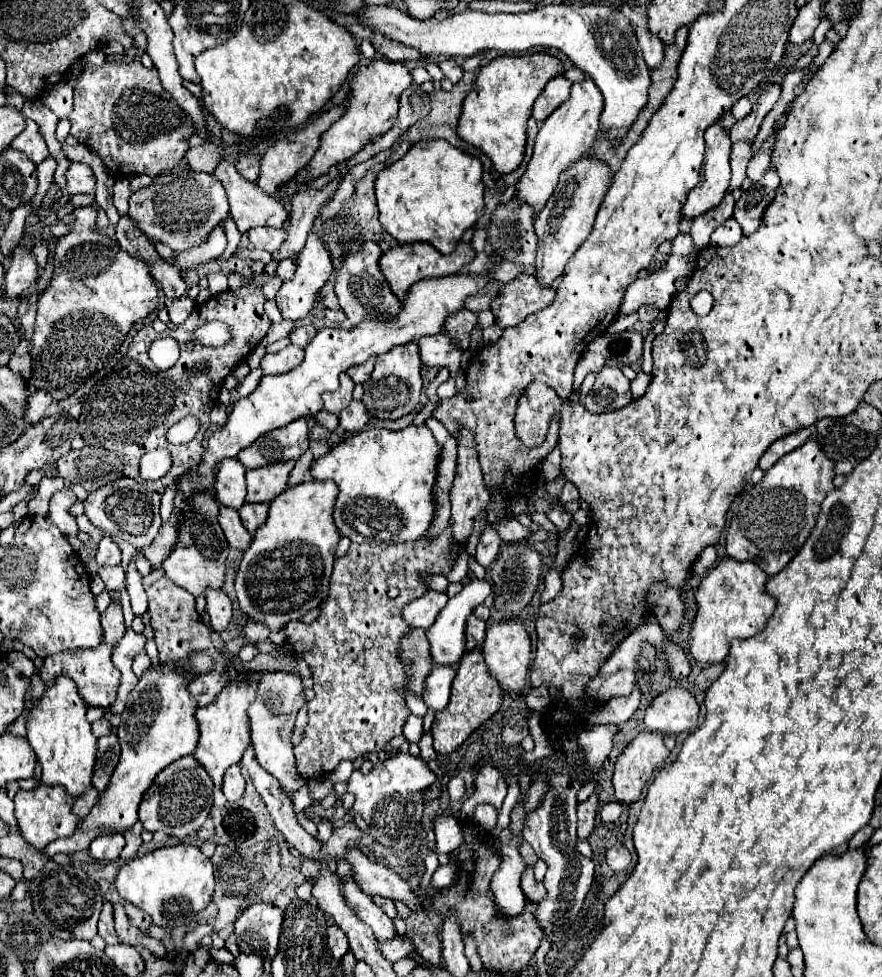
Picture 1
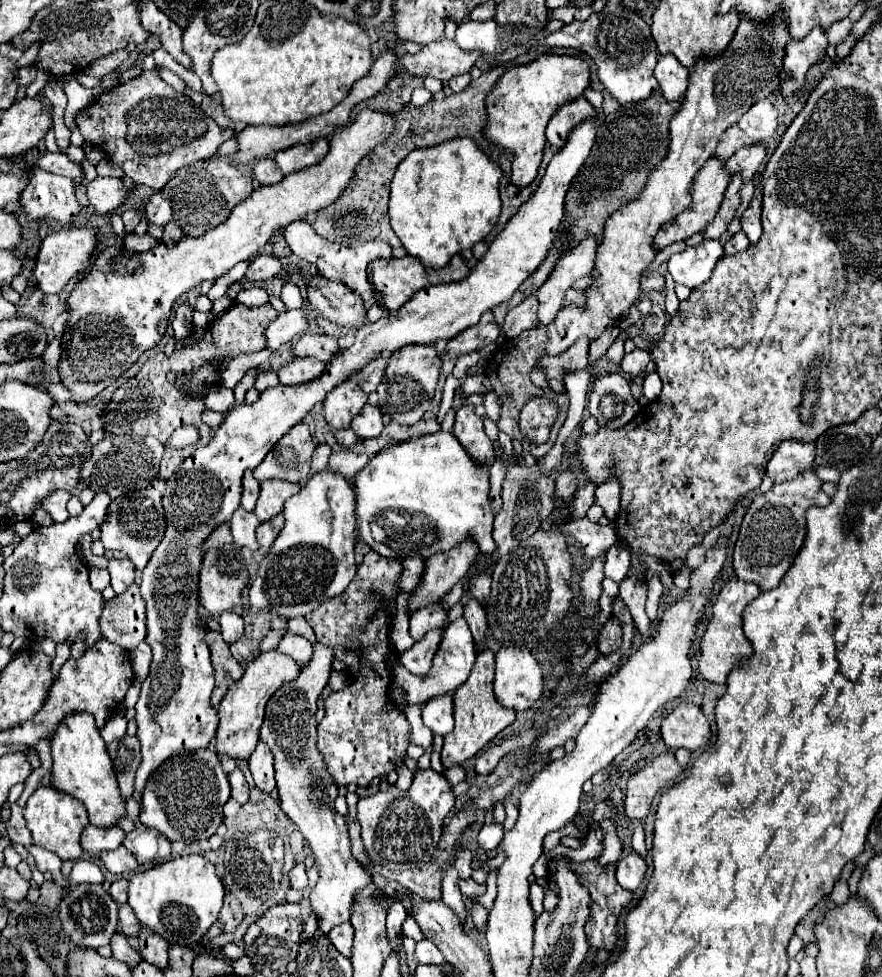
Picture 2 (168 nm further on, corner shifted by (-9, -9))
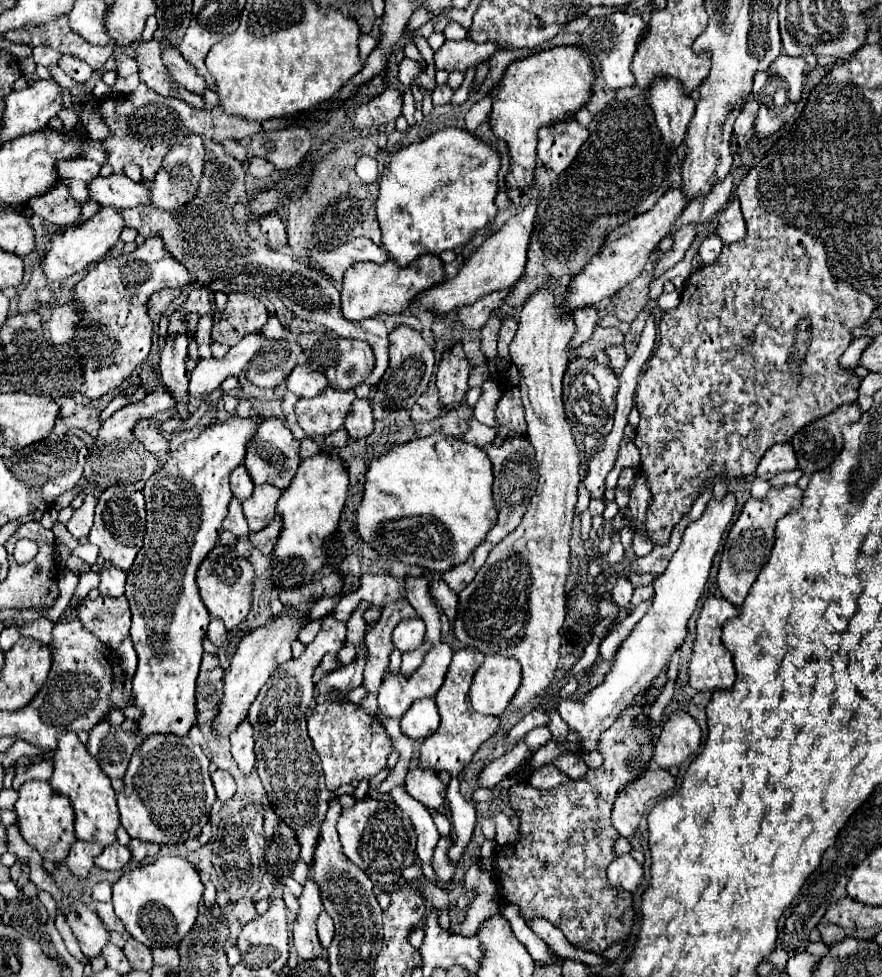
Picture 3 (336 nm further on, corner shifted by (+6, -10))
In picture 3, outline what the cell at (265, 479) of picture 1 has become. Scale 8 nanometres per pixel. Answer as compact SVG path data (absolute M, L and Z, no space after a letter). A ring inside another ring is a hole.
M262 484L262 486L256 486L254 494L242 502L250 532L258 532L272 522L272 518L276 516L276 502L280 494L282 494L280 488Z

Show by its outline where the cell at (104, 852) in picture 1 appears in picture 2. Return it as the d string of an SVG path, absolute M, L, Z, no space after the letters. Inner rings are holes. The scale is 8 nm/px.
M123 845L113 849L113 851L103 851L99 855L99 859L115 875L131 875L137 869L137 865L139 865L137 859L133 857L133 853L129 849L125 849Z

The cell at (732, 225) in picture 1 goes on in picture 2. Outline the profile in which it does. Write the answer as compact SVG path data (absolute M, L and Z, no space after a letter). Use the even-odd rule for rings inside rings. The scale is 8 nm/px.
M741 231L741 233L733 235L731 239L727 239L727 243L725 243L725 255L735 255L735 253L741 253L741 251L747 251L749 245L751 243L749 243L747 235Z

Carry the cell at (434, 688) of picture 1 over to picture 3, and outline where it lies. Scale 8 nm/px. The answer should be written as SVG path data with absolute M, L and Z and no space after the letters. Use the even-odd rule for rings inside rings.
M434 698L416 700L400 720L400 730L410 740L424 740L440 726L440 716Z

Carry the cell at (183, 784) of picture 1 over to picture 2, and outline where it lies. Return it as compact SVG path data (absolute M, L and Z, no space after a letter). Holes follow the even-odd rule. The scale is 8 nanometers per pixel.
M191 751L187 755L175 755L175 759L167 759L167 763L163 763L163 767L159 767L155 775L151 775L147 791L143 793L139 821L145 827L157 829L169 841L195 843L201 839L209 839L223 821L223 805L227 803L229 793L231 793L229 779L221 769L221 761L215 755L215 751Z

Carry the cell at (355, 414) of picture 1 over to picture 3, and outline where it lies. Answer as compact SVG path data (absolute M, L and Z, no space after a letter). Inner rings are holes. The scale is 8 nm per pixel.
M354 400L352 412L346 418L346 430L352 438L366 438L374 430L374 418L372 418L372 406L370 400Z

